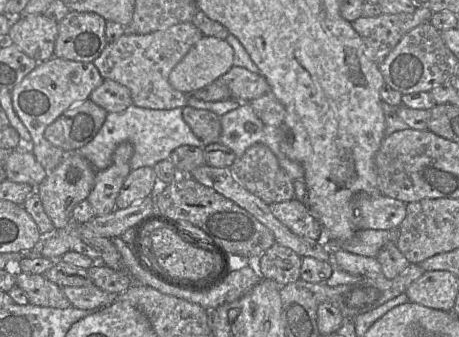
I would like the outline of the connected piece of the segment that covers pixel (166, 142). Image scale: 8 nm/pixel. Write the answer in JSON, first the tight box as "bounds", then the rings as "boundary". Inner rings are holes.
{"bounds":[76,105,207,171],"boundary":[[[132,105],[123,112],[109,112],[96,136],[76,152],[79,152],[96,171],[99,171],[110,166],[116,147],[122,142],[129,142],[134,148],[130,159],[131,170],[145,166],[153,167],[162,160],[170,159],[172,151],[182,145],[191,145],[202,149],[207,146],[184,121],[182,108],[154,110]]]}

